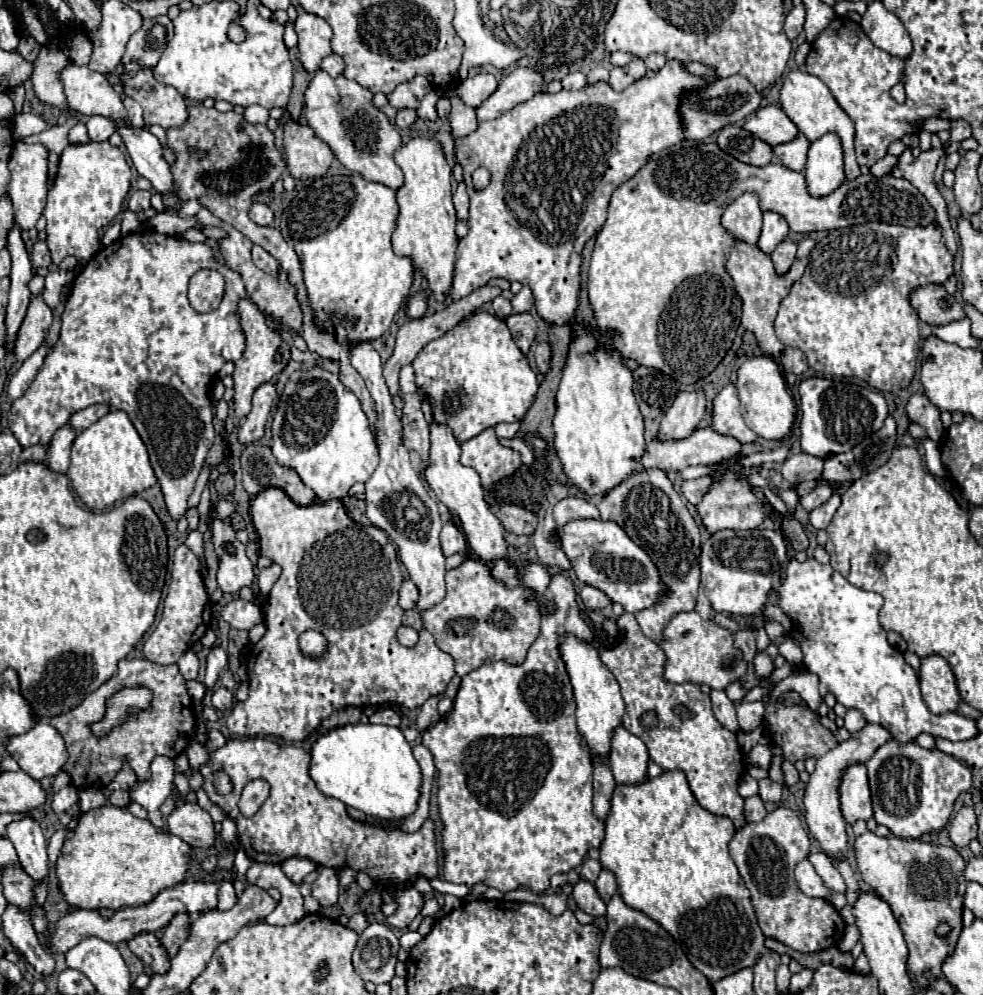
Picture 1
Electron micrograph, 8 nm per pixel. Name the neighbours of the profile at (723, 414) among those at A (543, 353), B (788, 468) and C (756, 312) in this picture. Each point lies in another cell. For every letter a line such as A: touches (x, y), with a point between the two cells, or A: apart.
A: apart
B: apart
C: apart

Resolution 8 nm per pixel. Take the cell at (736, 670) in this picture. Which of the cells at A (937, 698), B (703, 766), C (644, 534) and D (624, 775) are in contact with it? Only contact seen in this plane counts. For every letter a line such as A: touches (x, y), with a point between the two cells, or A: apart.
A: apart
B: touches (664, 670)
C: touches (670, 620)
D: apart

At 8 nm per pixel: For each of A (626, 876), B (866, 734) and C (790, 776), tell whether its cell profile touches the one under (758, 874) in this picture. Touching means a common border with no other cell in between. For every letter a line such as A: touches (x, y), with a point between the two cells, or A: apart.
A: touches (745, 885)
B: touches (807, 829)
C: apart

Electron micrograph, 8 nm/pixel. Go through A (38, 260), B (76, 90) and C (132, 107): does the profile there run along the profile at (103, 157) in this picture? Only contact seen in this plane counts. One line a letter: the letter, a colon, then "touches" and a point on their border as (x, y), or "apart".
A: touches (49, 251)
B: apart
C: apart

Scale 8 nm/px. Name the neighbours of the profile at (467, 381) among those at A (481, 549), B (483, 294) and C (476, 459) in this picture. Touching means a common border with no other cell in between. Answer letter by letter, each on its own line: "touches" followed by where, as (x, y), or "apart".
A: touches (435, 415)
B: touches (434, 340)
C: touches (476, 434)

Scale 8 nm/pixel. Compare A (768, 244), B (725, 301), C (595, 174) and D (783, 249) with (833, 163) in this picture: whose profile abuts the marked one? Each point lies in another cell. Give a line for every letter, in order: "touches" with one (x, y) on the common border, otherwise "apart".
A: apart
B: touches (819, 196)
C: apart
D: apart

